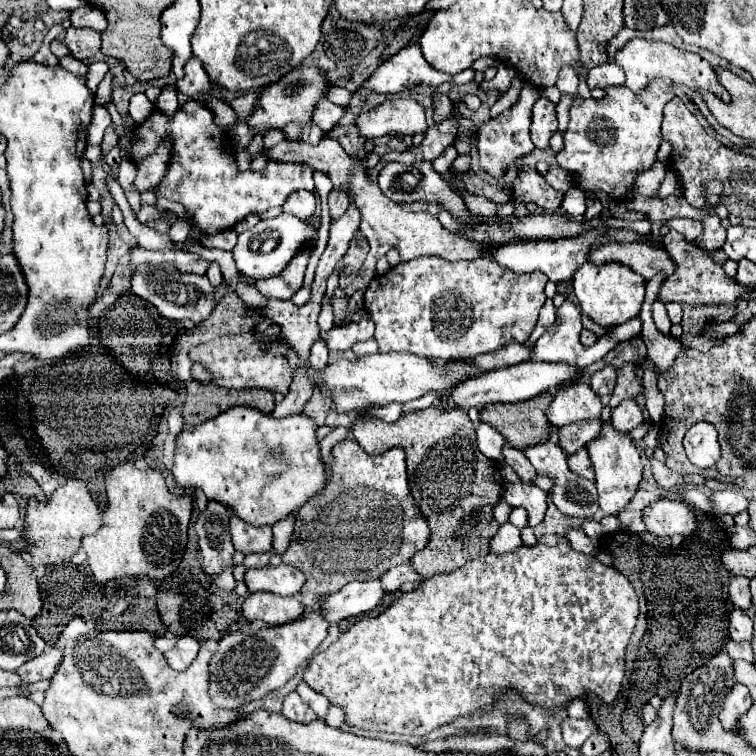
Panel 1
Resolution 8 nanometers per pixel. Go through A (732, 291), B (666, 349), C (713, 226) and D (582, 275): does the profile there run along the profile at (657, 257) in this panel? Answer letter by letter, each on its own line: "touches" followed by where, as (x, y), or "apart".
A: touches (674, 262)
B: touches (655, 276)
C: apart
D: touches (621, 263)

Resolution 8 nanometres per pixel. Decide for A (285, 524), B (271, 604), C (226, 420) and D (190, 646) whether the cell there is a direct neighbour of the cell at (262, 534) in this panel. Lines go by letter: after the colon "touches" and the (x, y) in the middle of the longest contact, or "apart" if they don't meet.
A: touches (272, 536)
B: apart
C: touches (248, 521)
D: apart

